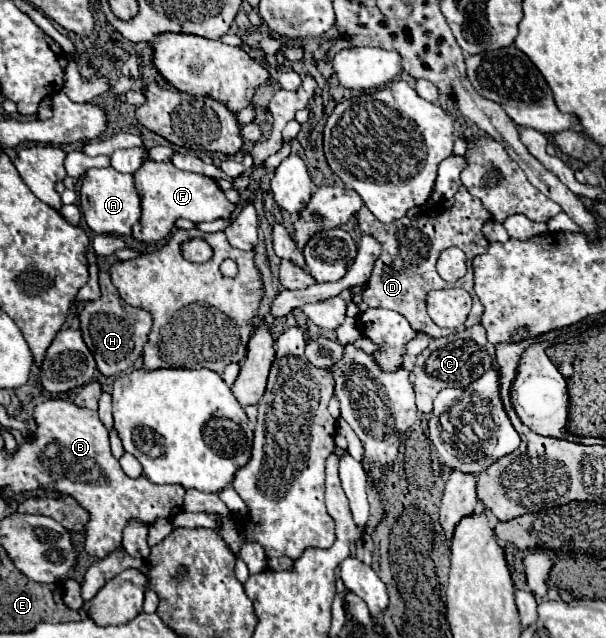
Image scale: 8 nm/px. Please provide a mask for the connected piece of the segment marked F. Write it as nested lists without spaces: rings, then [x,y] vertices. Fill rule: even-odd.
[[[148,160],[136,176],[138,194],[142,194],[142,218],[140,224],[134,226],[134,238],[144,244],[156,244],[164,236],[170,234],[176,218],[188,218],[192,222],[208,222],[218,218],[230,218],[234,212],[234,204],[230,204],[218,184],[202,174],[192,174],[178,170],[172,162],[154,162]]]

